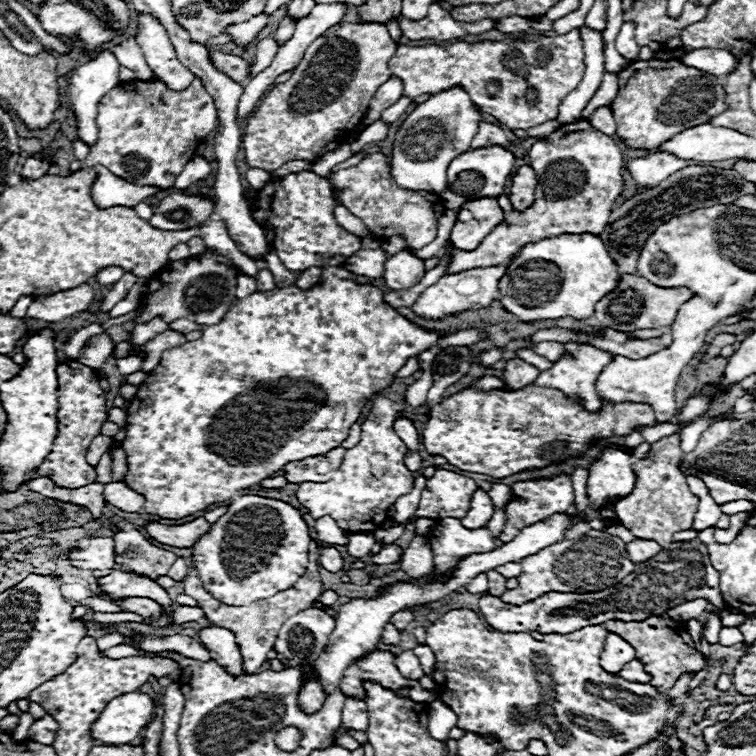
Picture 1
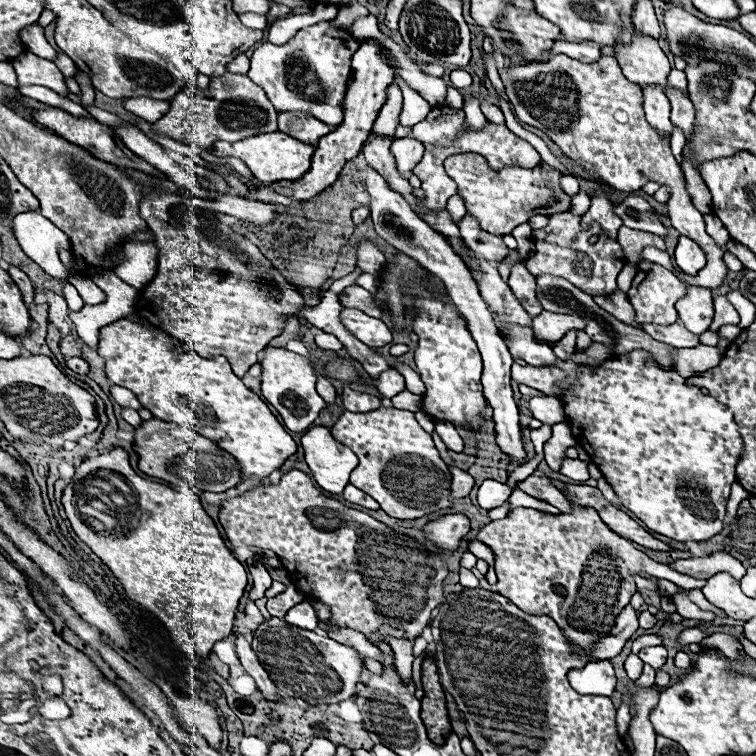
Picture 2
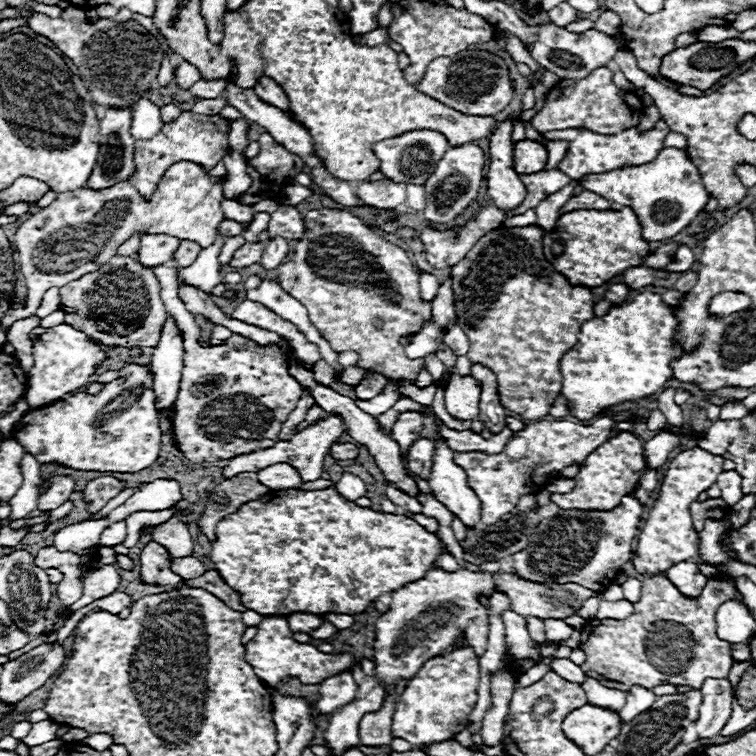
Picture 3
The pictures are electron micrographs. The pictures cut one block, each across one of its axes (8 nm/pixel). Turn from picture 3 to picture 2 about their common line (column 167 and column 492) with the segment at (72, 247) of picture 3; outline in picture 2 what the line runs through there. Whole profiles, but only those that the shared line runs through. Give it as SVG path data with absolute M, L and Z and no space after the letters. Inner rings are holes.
M454 154L444 160L444 170L456 182L458 194L466 204L466 212L494 236L510 234L518 224L528 222L534 214L552 216L570 210L570 196L560 190L562 172L548 164L538 164L536 168L504 168L494 172L478 154Z

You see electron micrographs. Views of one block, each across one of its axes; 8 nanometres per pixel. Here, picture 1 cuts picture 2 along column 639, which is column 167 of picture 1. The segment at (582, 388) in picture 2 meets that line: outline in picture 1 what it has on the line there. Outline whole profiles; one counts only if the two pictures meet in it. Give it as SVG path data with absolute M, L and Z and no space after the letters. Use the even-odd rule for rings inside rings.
M336 276L322 278L308 290L292 284L234 300L224 318L216 326L208 326L200 340L164 352L160 364L138 386L128 406L124 438L128 476L124 482L144 494L144 510L160 518L182 518L210 504L222 504L236 490L270 478L288 462L340 446L346 438L338 438L338 434L348 434L370 396L388 388L408 358L432 348L438 340L440 332L410 322L386 304L380 288ZM252 428L268 428L274 436L248 436L246 432ZM320 430L332 432L334 438L314 438Z

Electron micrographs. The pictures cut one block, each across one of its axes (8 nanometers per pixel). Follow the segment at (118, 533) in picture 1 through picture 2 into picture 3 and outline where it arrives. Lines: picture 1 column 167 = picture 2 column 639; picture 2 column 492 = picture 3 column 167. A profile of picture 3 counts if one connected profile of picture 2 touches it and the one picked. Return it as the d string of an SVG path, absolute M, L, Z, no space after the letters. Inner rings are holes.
M181 513L174 514L168 521L155 527L153 540L168 548L170 562L192 554L192 536L188 526L180 520Z

